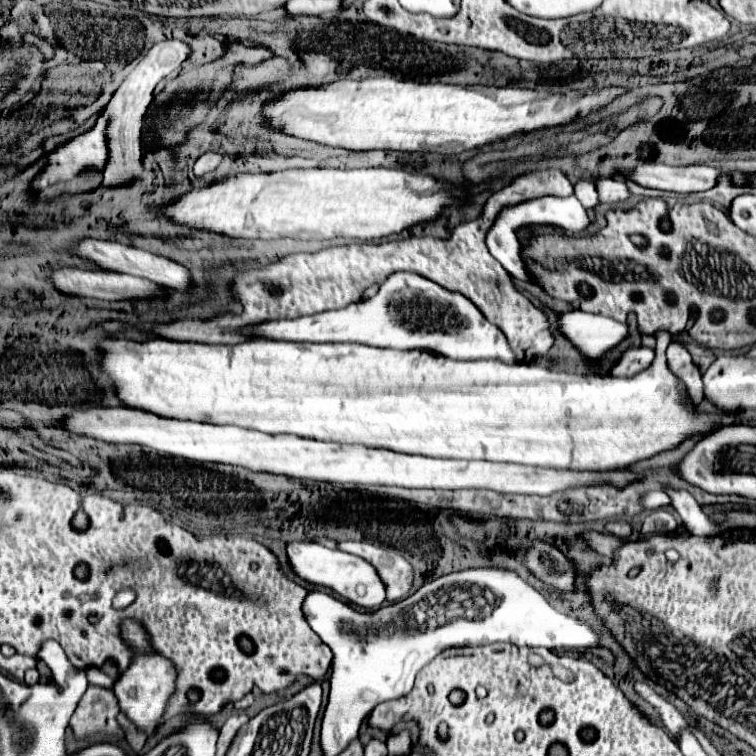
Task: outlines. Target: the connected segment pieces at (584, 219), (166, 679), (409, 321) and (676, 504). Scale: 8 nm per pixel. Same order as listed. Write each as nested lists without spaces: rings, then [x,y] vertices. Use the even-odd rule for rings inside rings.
[[[555,196],[531,198],[529,202],[519,202],[519,204],[505,206],[499,212],[499,216],[495,218],[489,232],[487,232],[487,248],[493,254],[493,258],[499,260],[501,266],[505,266],[505,270],[509,270],[511,276],[515,276],[515,278],[519,278],[523,282],[529,282],[529,276],[527,276],[525,264],[523,264],[523,260],[519,256],[521,244],[519,244],[515,232],[517,232],[517,228],[531,226],[531,224],[549,224],[549,226],[563,228],[565,232],[571,232],[571,234],[581,234],[589,226],[589,216],[587,216],[585,208],[581,206],[581,202],[575,196],[569,196],[569,198],[555,198]]]
[[[127,618],[127,620],[121,620],[119,628],[121,628],[119,636],[125,642],[125,646],[133,650],[133,658],[131,658],[129,668],[121,672],[121,676],[115,680],[113,690],[117,694],[121,712],[137,726],[137,730],[145,730],[147,736],[153,736],[159,726],[161,716],[165,714],[169,706],[171,696],[177,692],[175,688],[177,668],[173,666],[173,662],[169,662],[169,658],[165,658],[163,654],[157,654],[157,650],[149,646],[149,634],[141,622],[137,622],[135,618]]]
[[[395,272],[391,278],[387,278],[379,292],[363,302],[349,304],[343,310],[327,310],[311,316],[301,316],[293,320],[269,320],[259,322],[257,326],[241,326],[237,334],[245,338],[269,338],[277,342],[311,342],[311,344],[367,344],[367,346],[379,346],[379,348],[395,348],[395,350],[433,350],[437,354],[443,354],[453,360],[481,360],[481,358],[493,358],[501,360],[505,364],[515,364],[517,356],[513,354],[505,334],[497,326],[493,326],[489,320],[483,318],[481,310],[463,294],[445,290],[443,286],[437,286],[437,282],[413,274],[413,272]]]
[[[665,486],[665,492],[669,494],[671,498],[671,506],[679,512],[679,516],[683,518],[683,524],[685,528],[691,532],[691,534],[697,534],[697,536],[715,536],[715,532],[719,530],[725,530],[727,524],[721,522],[721,524],[715,524],[711,522],[701,506],[697,504],[697,500],[687,492],[687,490],[671,490],[669,486]]]

